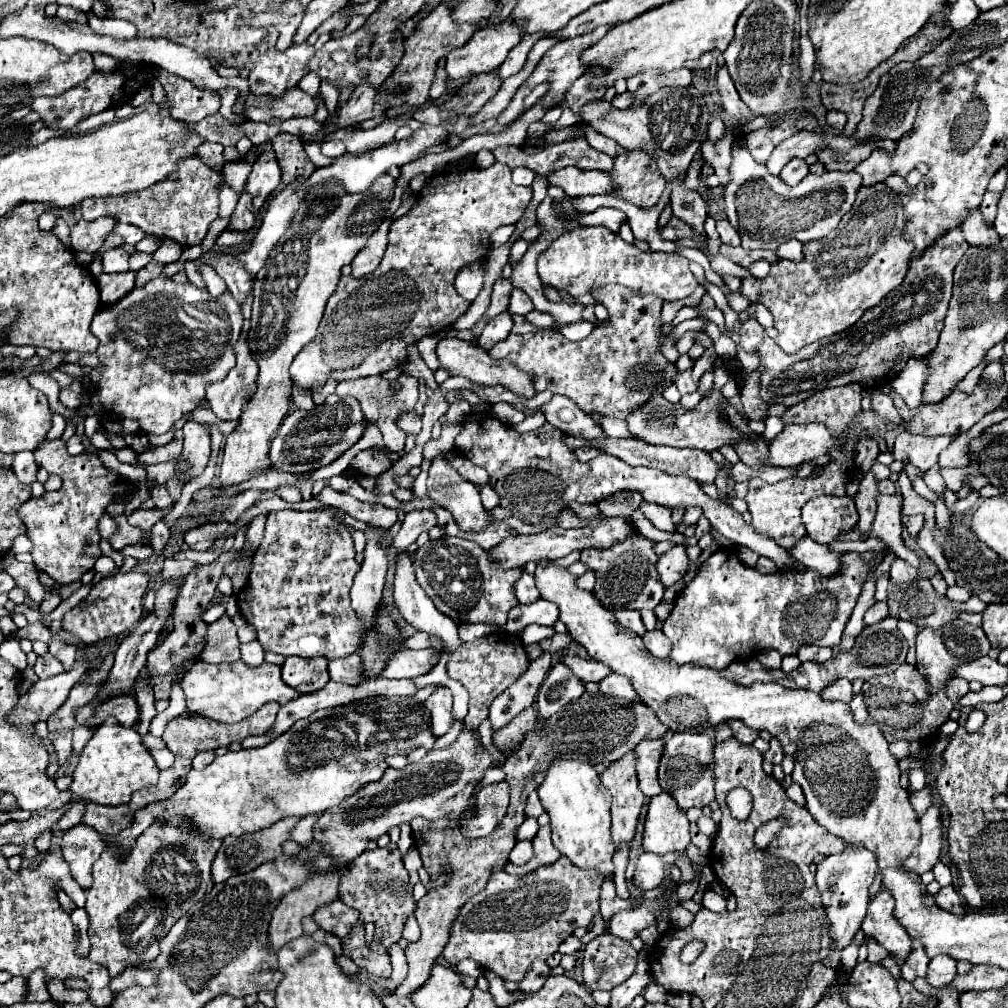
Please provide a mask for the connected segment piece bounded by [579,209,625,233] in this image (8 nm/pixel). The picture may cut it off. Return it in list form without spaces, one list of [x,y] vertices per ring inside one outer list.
[[[597,209],[589,215],[585,215],[583,219],[579,219],[581,223],[587,223],[587,225],[603,225],[611,231],[619,231],[619,225],[625,221],[625,215],[617,209]]]

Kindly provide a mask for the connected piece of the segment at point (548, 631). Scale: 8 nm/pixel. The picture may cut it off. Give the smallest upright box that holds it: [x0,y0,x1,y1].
[521,624,555,645]

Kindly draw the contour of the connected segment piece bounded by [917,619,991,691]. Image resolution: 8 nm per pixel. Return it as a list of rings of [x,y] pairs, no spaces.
[[[957,619],[957,623],[943,625],[939,629],[923,627],[917,631],[917,669],[929,681],[931,691],[937,691],[949,681],[949,671],[955,665],[985,657],[989,653],[989,649],[991,649],[991,645],[989,645],[983,629],[975,627],[975,625],[967,625],[961,619]]]

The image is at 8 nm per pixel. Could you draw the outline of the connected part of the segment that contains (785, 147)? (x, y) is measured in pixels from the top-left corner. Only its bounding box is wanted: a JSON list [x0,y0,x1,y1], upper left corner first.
[767,131,827,175]

